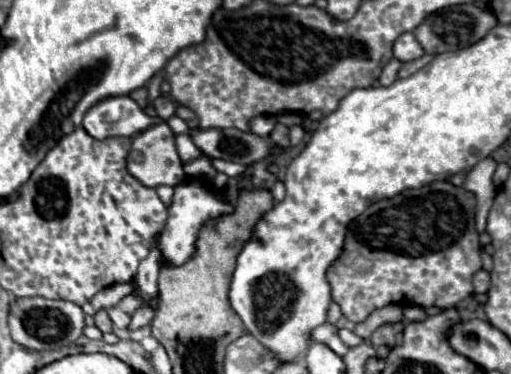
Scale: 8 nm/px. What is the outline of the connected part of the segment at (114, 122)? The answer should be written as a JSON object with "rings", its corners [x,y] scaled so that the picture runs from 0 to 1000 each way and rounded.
{"rings":[[[217,257],[194,267],[162,310],[162,342],[190,374],[213,364],[264,364],[292,337],[295,316],[252,257]]]}

